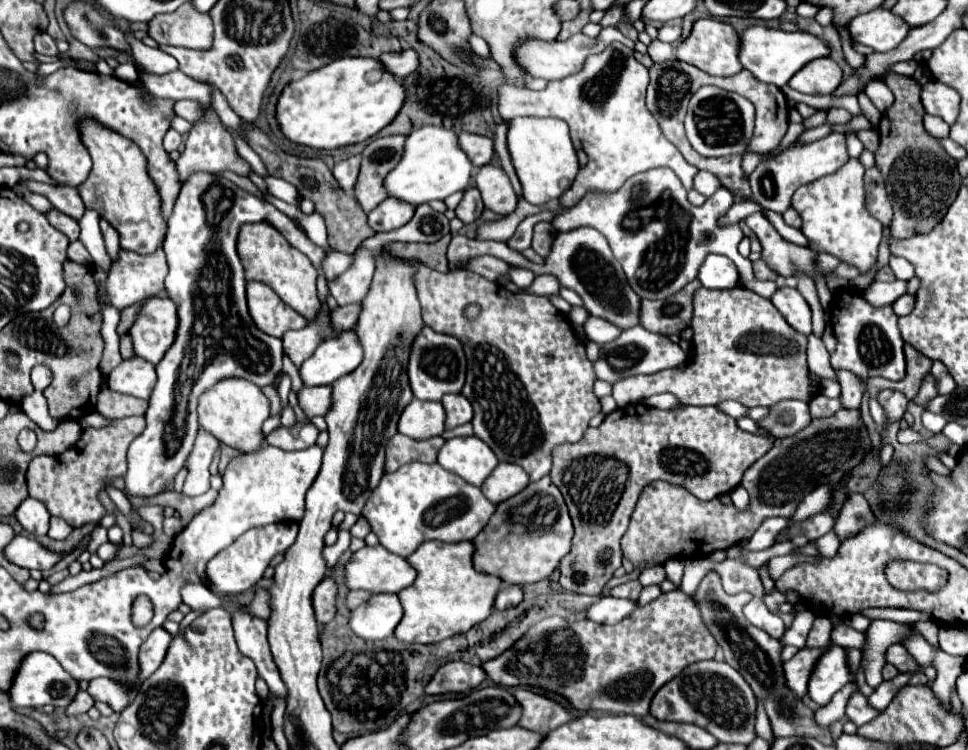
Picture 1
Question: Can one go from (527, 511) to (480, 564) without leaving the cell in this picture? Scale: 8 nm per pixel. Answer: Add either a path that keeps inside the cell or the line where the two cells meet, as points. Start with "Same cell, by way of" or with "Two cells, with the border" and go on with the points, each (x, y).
Same cell, by way of (502, 533)

